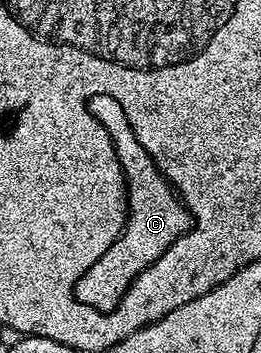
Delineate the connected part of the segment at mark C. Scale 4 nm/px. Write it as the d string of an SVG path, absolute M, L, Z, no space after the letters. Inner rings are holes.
M94 94L88 105L89 112L108 129L112 153L120 161L125 175L127 217L120 237L109 246L108 252L100 257L100 261L96 261L96 265L92 265L92 269L88 269L84 277L80 277L74 287L74 298L84 305L92 305L92 309L113 311L132 281L136 281L136 277L144 273L148 265L155 263L165 249L170 248L185 231L190 230L192 220L189 209L182 202L182 196L163 177L144 145L136 137L120 103L108 94Z

